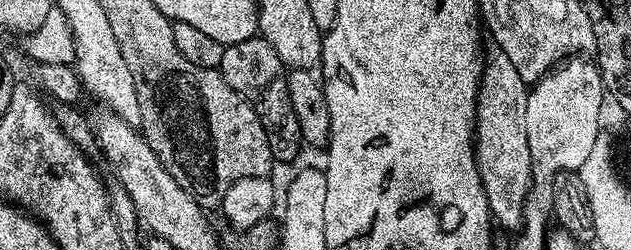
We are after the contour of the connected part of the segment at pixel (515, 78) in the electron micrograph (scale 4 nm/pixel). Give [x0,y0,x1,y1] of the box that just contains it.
[475,44,533,232]

